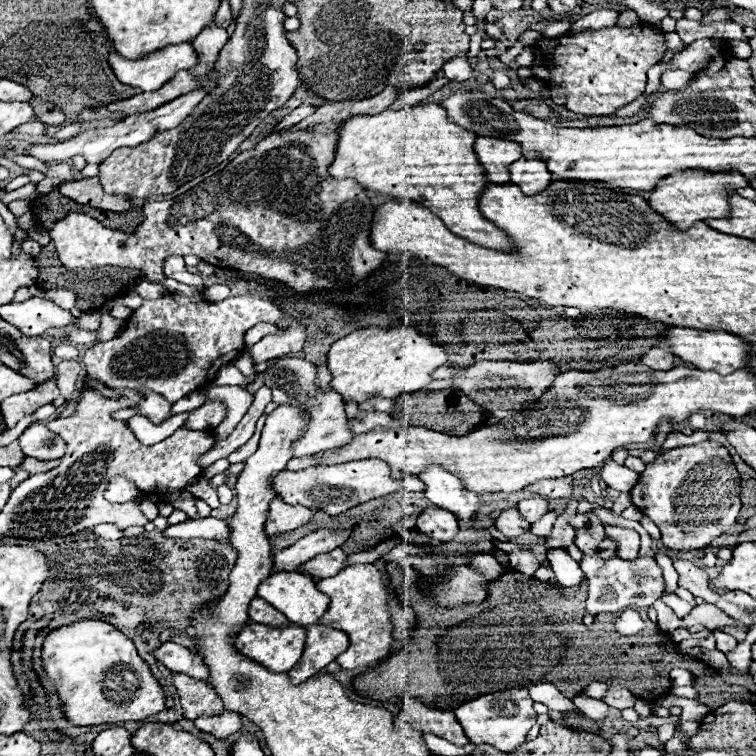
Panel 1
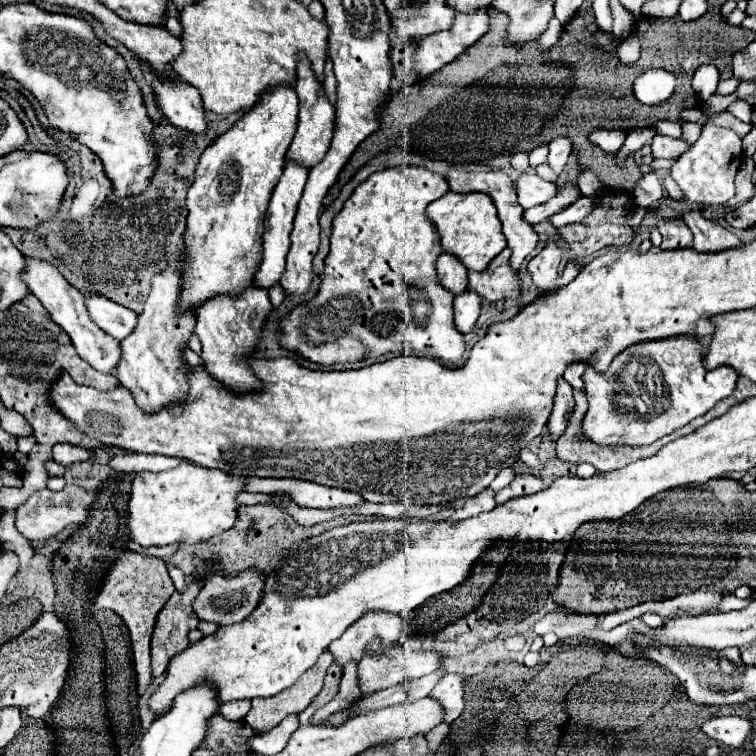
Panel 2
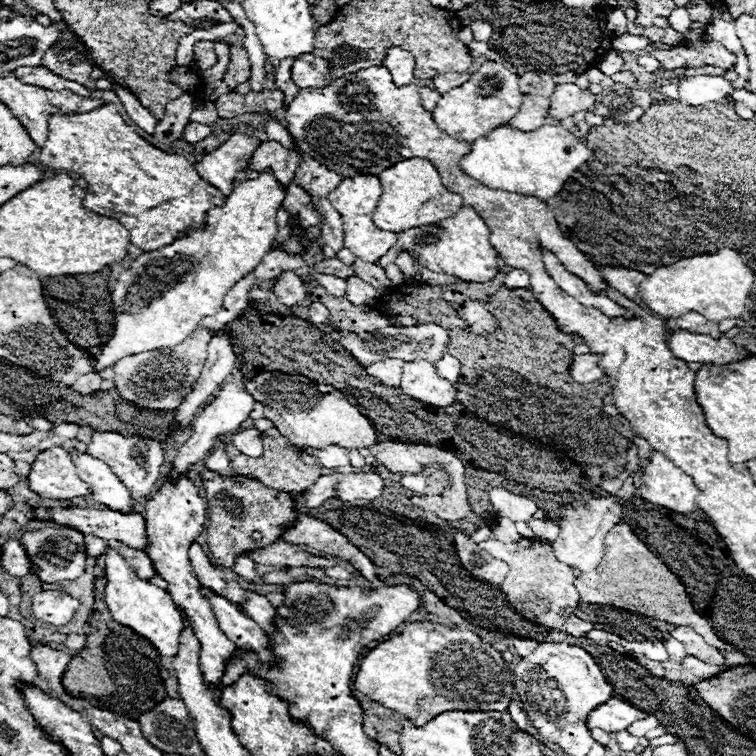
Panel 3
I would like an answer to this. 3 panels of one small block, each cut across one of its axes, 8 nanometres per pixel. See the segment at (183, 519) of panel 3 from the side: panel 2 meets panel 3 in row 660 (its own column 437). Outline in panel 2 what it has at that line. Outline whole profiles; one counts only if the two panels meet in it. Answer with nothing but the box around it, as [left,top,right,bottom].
[426,192,506,272]

